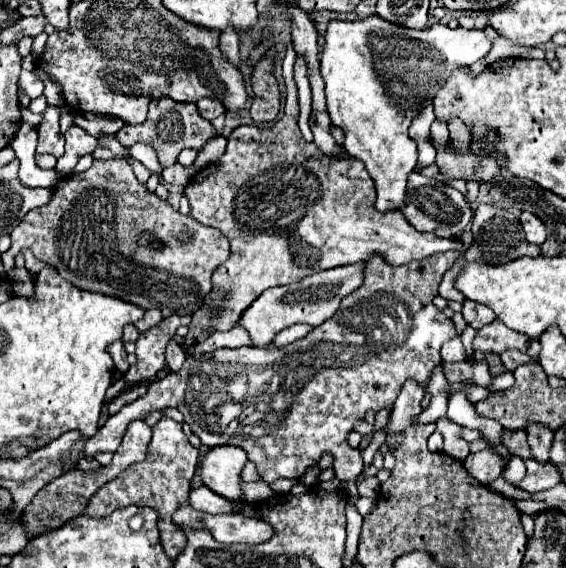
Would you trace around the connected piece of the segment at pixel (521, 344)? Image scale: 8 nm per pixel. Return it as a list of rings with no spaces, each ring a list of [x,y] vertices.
[[[498,318],[492,320],[490,324],[486,324],[484,328],[480,328],[472,342],[472,350],[482,352],[482,354],[488,354],[488,352],[502,354],[504,350],[510,350],[510,348],[516,348],[516,350],[536,358],[540,352],[540,342],[526,338],[526,334],[518,334],[518,332],[510,330]]]

